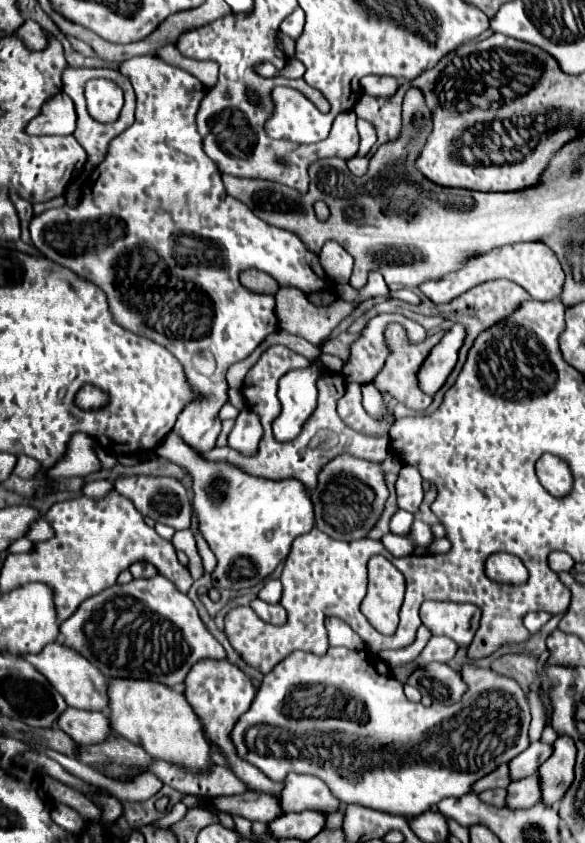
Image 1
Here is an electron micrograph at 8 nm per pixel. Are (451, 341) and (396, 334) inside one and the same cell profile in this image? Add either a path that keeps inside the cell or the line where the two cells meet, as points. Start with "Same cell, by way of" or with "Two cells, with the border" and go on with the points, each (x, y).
Two cells, with the border (425, 393), (420, 389), (417, 382), (418, 369), (432, 350), (432, 347), (438, 344), (438, 341), (447, 333), (447, 330)

